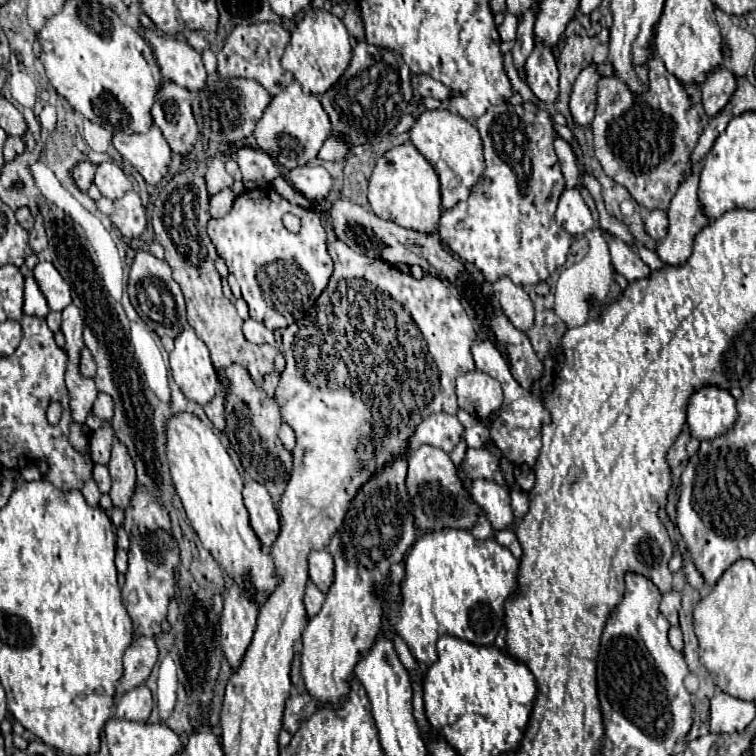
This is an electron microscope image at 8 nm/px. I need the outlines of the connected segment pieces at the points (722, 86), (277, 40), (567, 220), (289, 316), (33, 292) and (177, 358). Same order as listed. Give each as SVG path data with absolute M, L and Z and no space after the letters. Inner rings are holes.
M718 66L712 72L708 72L702 84L702 104L708 116L718 114L718 110L726 106L726 102L734 94L734 82L736 82L734 74L724 66Z
M258 22L250 26L236 26L218 54L218 74L220 78L250 78L260 82L270 96L280 94L294 76L280 66L280 58L290 42L290 32L274 22Z
M576 186L562 190L562 196L556 208L556 222L572 236L584 236L588 230L594 228L590 208L582 200L580 190Z
M268 186L268 190L254 188L254 190L246 190L244 194L240 194L226 218L208 222L208 234L210 234L210 240L214 242L218 254L226 260L228 270L240 282L242 296L250 308L250 316L258 322L272 322L276 330L294 324L314 306L316 298L322 294L322 290L326 288L326 284L330 280L330 274L332 274L330 268L334 270L334 266L330 262L330 254L326 250L326 230L324 230L318 214L312 210L306 210L302 206L290 204L272 186ZM286 212L296 214L302 220L300 232L290 234L284 228L282 216Z
M32 274L26 276L26 292L24 292L24 312L30 316L46 316L50 312L46 298L38 286L38 282L34 280Z
M190 326L176 336L176 346L170 352L170 370L182 394L202 406L208 404L220 388L208 346Z

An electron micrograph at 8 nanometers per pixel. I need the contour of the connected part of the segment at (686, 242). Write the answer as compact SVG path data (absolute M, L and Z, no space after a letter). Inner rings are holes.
M694 162L686 180L682 180L678 192L674 194L672 198L672 204L670 204L670 210L668 210L668 220L670 220L670 226L668 226L668 236L658 242L658 248L656 248L656 254L660 256L660 260L664 264L670 264L670 266L678 266L682 262L686 262L686 258L690 256L690 250L692 250L692 242L694 242L694 236L698 234L698 230L704 228L704 224L710 222L710 218L704 214L702 210L702 204L698 200L698 182L700 182L700 170L702 170L702 162Z

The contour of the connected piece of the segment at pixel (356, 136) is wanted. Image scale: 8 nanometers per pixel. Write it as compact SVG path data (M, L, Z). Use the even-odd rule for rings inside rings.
M356 42L348 70L330 92L320 96L320 102L330 116L332 132L346 134L346 138L350 138L350 146L354 148L374 140L376 136L390 134L390 130L398 124L402 112L412 102L410 70L406 62L402 62L400 54L368 42Z

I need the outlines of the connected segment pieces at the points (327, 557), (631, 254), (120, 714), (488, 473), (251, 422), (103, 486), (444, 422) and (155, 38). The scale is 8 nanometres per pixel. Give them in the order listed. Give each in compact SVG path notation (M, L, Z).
M314 550L308 554L310 578L322 590L328 592L334 582L334 560L328 550Z
M602 230L606 242L608 242L608 250L610 250L610 258L614 268L628 280L634 282L638 278L646 278L646 274L650 274L650 268L640 260L640 256L634 252L632 246L628 246L626 242L622 242L620 238L616 238L614 234Z
M146 684L126 692L118 702L116 702L116 718L120 720L130 720L130 722L146 722L150 712L154 708L154 698L152 692L148 690Z
M470 448L466 452L464 466L466 466L466 476L470 480L474 480L474 478L486 478L486 480L494 480L494 482L506 486L504 476L502 476L502 472L498 468L498 462L494 460L494 456L486 448L480 448L480 450L472 450Z
M228 366L226 378L230 378L230 394L226 394L226 436L234 452L240 456L246 474L256 482L262 482L266 490L270 490L274 504L278 504L292 474L292 454L278 438L282 426L280 408L262 388L254 386L254 380L242 370L242 366Z
M96 464L96 466L94 466L94 480L96 480L100 492L106 494L106 492L110 490L110 474L108 474L108 466Z
M432 414L430 418L418 424L416 434L410 438L410 452L422 444L430 444L444 452L452 452L462 438L462 424L456 416L450 414Z
M144 30L144 38L150 42L154 56L162 68L162 78L186 90L202 90L206 86L206 70L200 54L188 46L188 42L176 38L162 38L152 30Z

